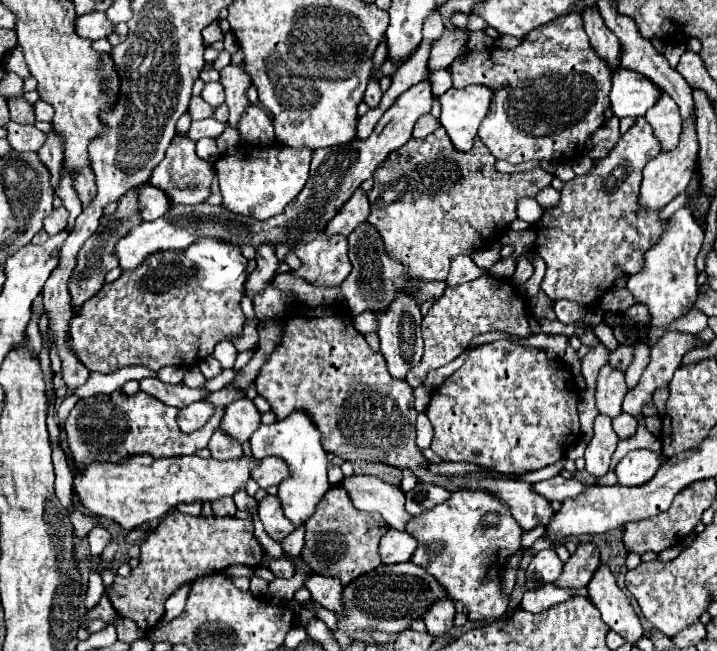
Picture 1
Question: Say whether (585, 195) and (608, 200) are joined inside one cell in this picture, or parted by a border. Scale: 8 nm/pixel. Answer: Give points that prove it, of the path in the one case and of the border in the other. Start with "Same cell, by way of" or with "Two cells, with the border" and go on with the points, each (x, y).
Same cell, by way of (595, 203)

